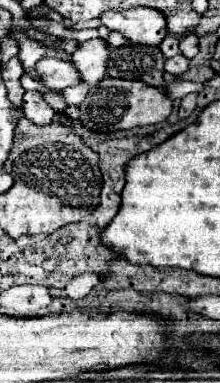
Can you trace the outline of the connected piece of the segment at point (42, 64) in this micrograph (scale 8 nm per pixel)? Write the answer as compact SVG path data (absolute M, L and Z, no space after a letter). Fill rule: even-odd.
M42 58L34 66L34 72L38 74L38 78L44 82L48 90L64 90L68 86L80 84L78 72L74 72L72 64L58 58Z

